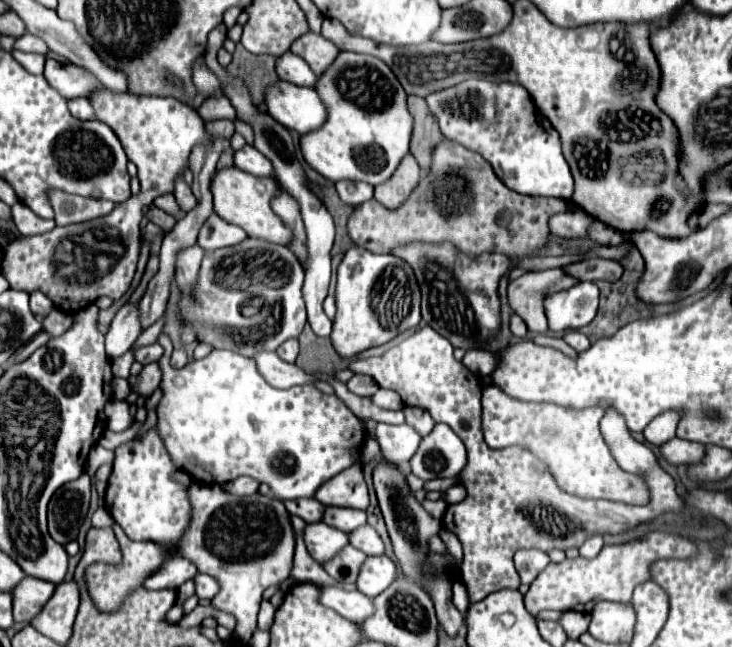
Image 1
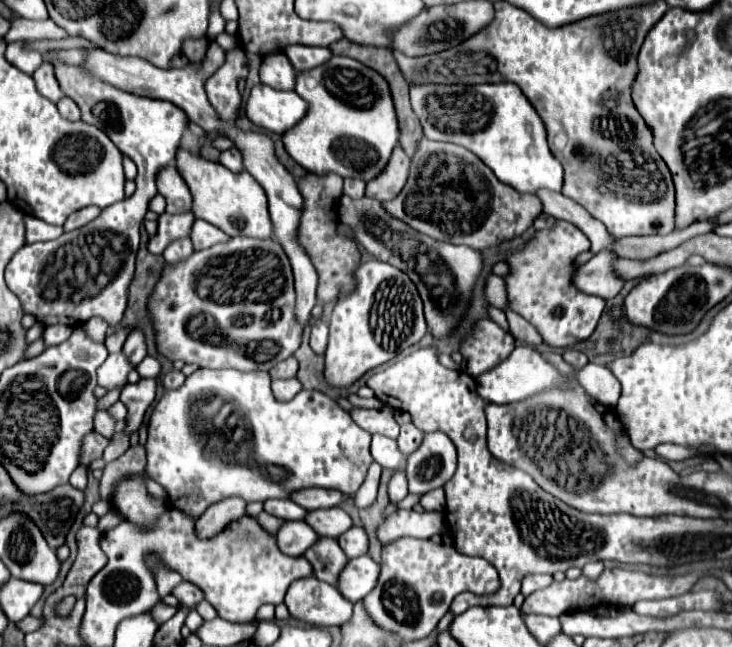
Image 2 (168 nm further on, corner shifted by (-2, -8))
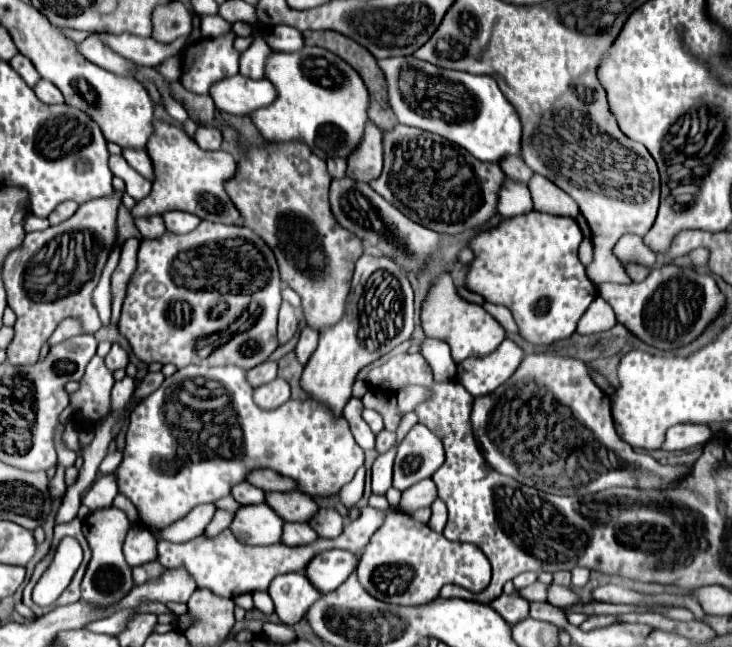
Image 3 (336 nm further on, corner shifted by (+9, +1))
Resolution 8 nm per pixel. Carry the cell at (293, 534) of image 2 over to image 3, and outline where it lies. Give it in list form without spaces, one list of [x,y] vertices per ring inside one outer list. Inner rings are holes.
[[[268,504],[240,506],[230,522],[232,534],[240,542],[252,546],[280,542],[282,526],[284,520]]]

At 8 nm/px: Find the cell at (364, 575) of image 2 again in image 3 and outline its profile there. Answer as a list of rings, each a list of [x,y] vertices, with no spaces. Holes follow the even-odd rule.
[[[326,550],[316,554],[306,566],[306,578],[318,592],[336,590],[356,568],[358,558],[348,550]]]

